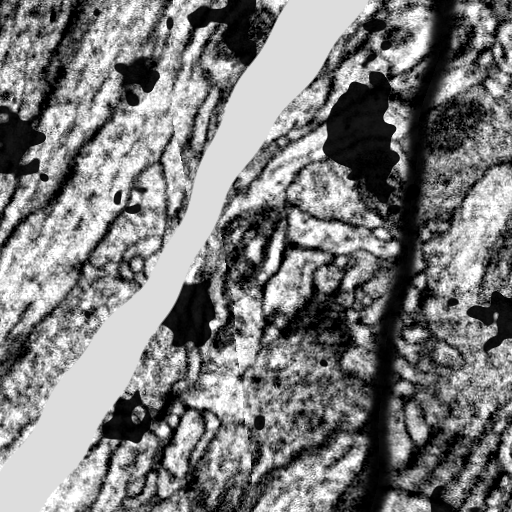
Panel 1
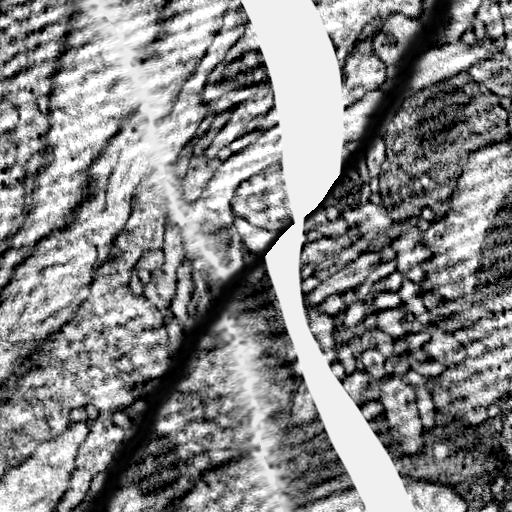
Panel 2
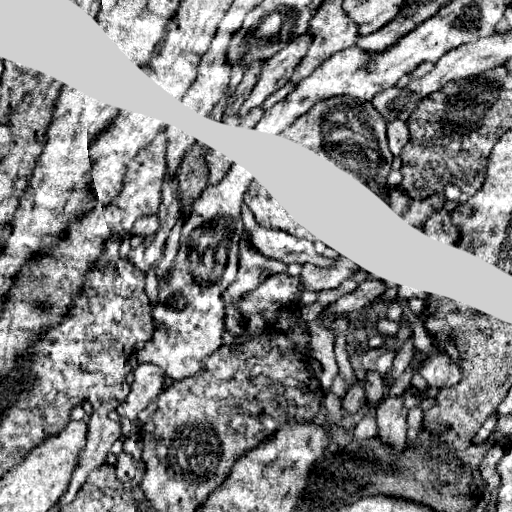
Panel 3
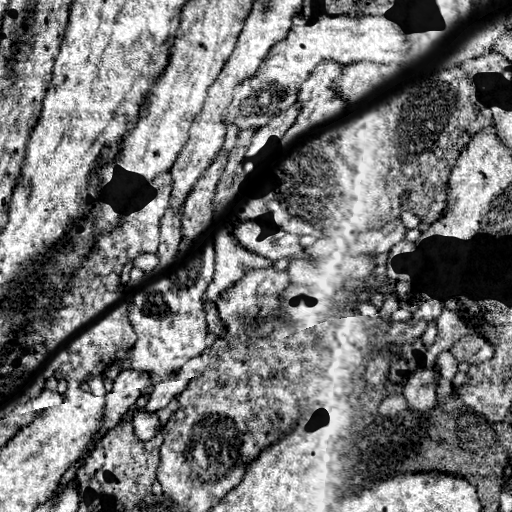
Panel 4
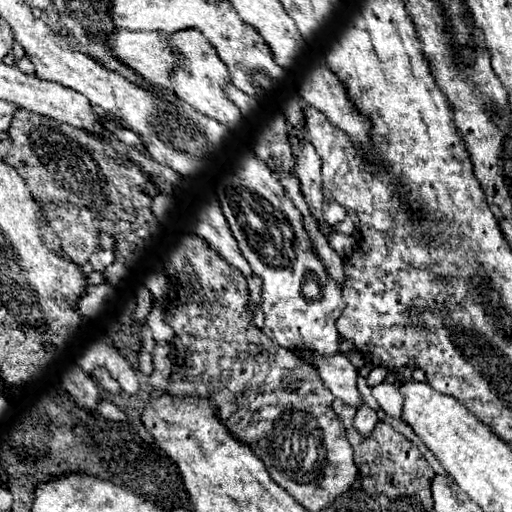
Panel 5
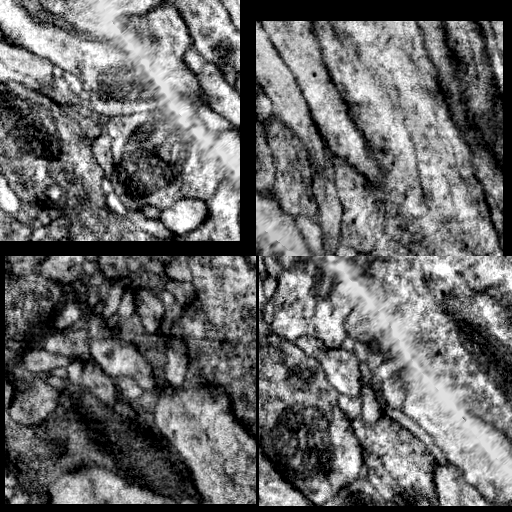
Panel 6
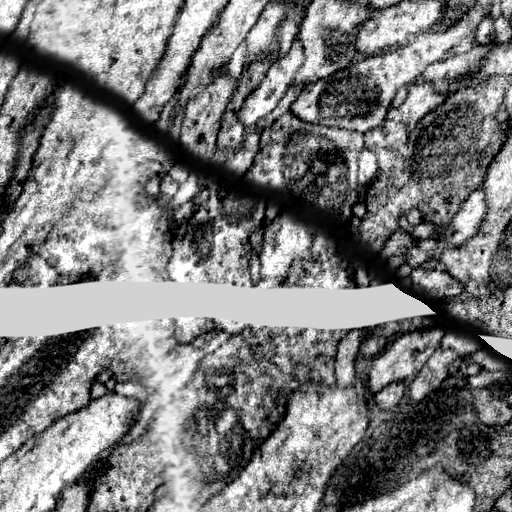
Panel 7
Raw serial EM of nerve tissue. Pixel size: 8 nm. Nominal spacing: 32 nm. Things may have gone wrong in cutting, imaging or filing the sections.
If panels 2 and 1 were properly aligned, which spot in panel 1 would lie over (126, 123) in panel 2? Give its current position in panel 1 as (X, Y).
(122, 112)

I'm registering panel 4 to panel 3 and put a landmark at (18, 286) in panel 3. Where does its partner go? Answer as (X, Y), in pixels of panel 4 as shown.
(10, 283)

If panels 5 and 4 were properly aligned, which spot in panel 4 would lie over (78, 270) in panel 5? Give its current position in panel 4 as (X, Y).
(431, 229)

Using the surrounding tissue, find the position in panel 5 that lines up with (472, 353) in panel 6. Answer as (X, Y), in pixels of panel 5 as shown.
(456, 346)

